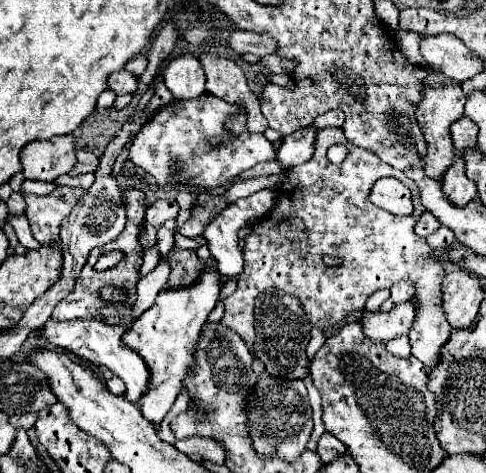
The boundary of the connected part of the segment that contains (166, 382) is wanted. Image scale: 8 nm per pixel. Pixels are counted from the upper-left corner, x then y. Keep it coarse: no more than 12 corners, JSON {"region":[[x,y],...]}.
{"region":[[209,259],[163,289],[123,343],[151,369],[141,413],[161,423],[181,393],[199,329],[219,301]]}

